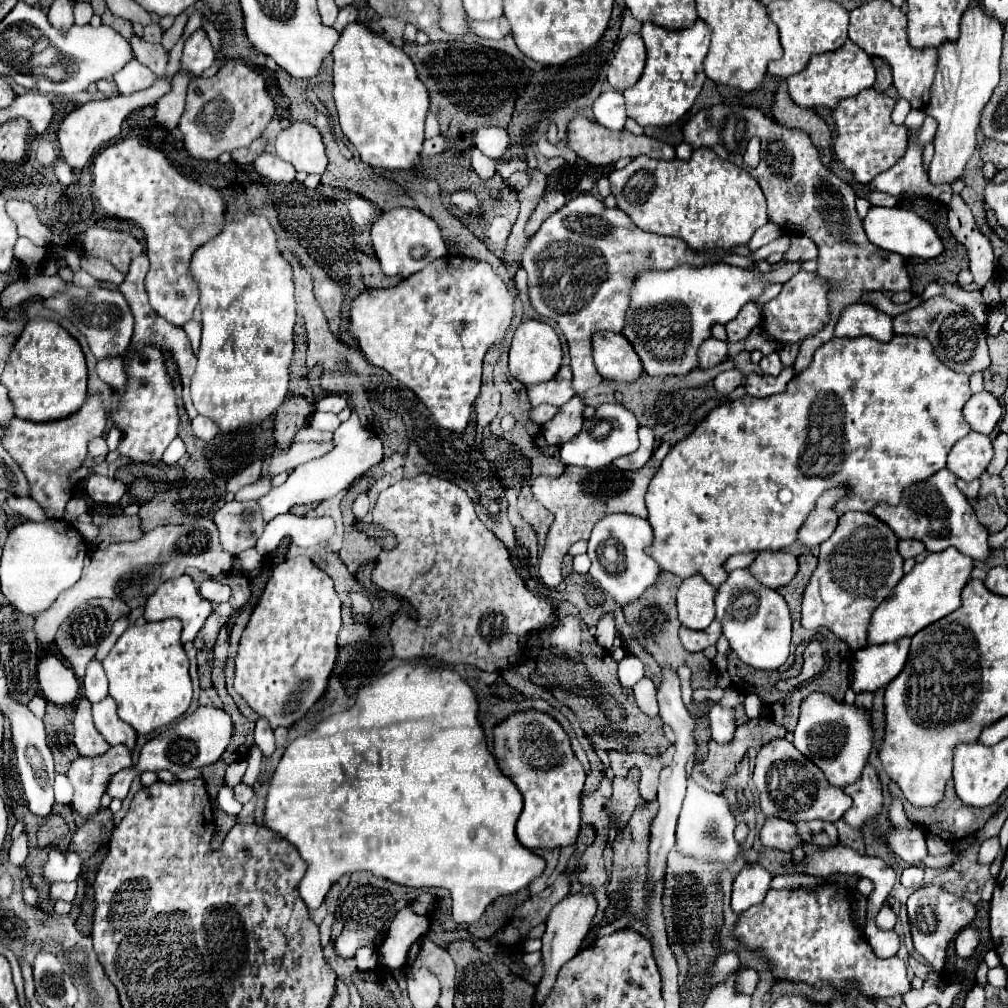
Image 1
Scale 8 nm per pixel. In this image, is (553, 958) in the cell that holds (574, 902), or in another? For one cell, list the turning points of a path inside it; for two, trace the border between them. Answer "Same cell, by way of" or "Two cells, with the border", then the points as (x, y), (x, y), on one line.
Same cell, by way of (563, 931)

